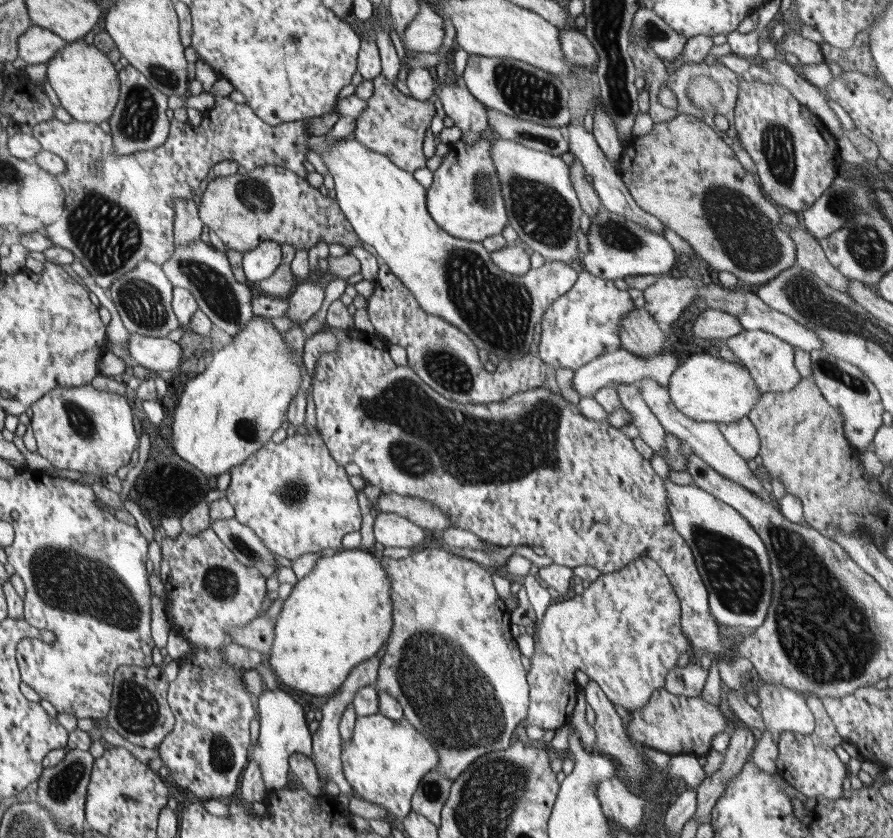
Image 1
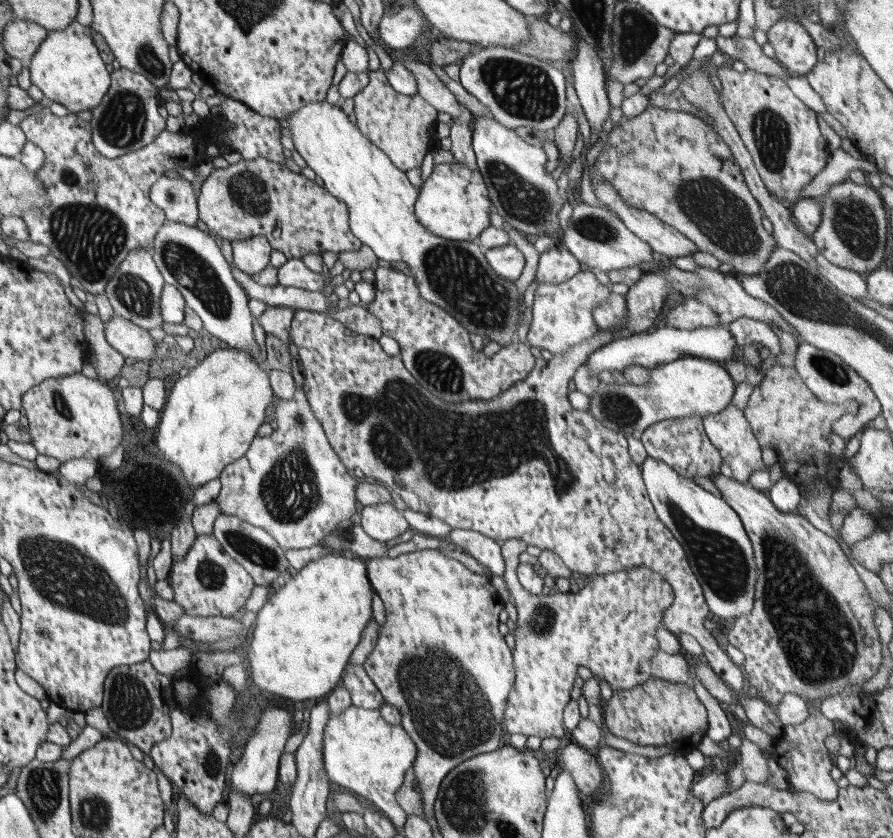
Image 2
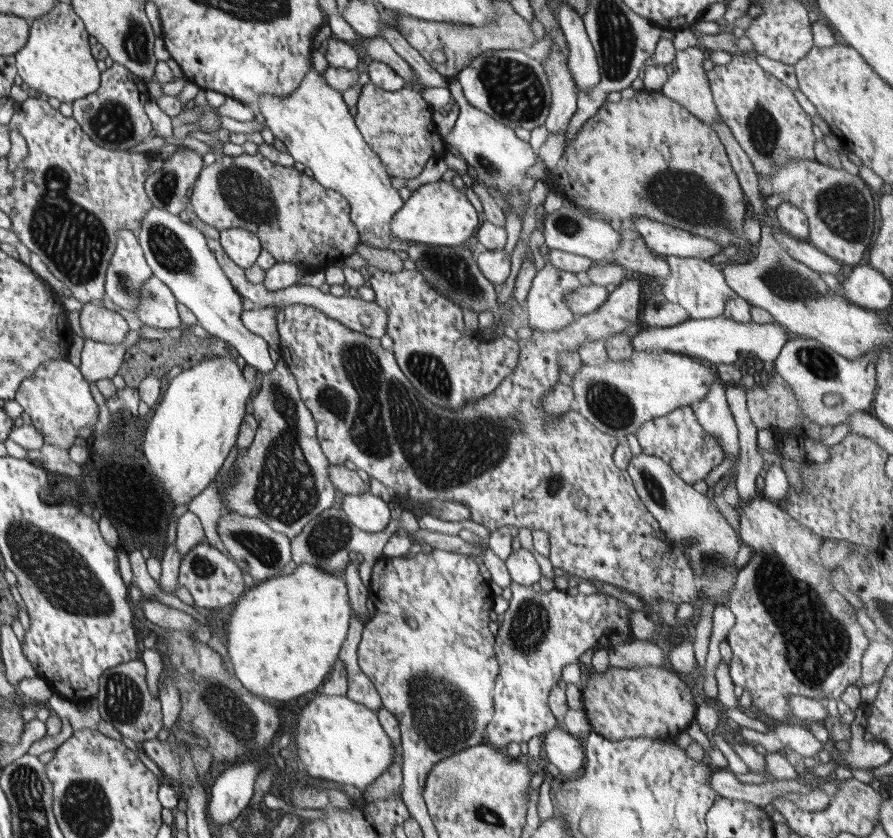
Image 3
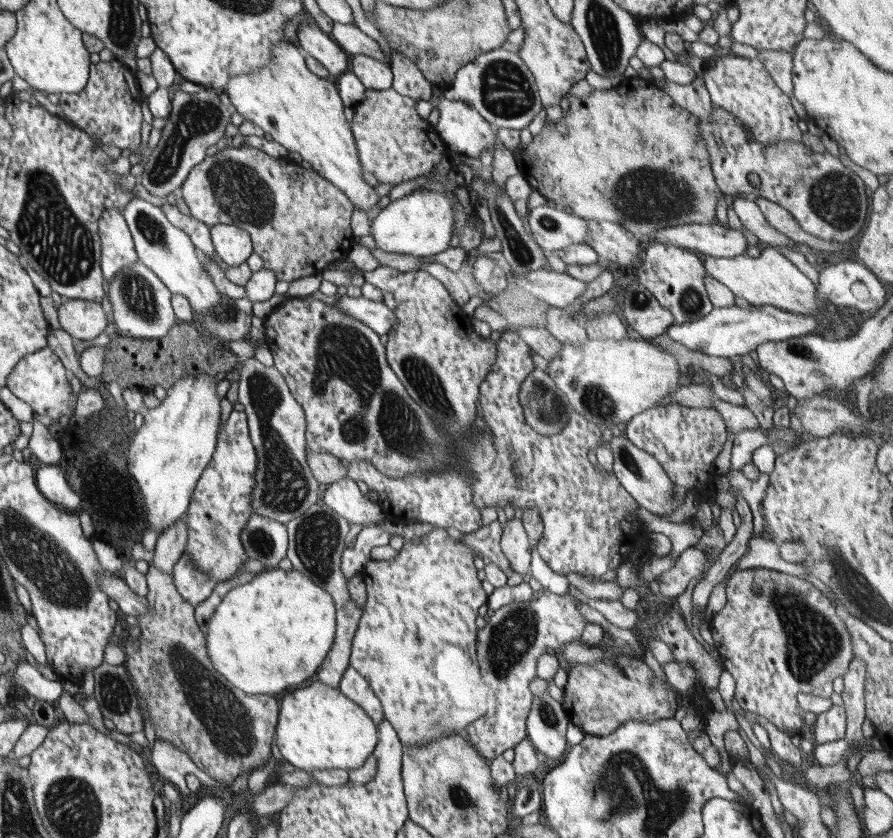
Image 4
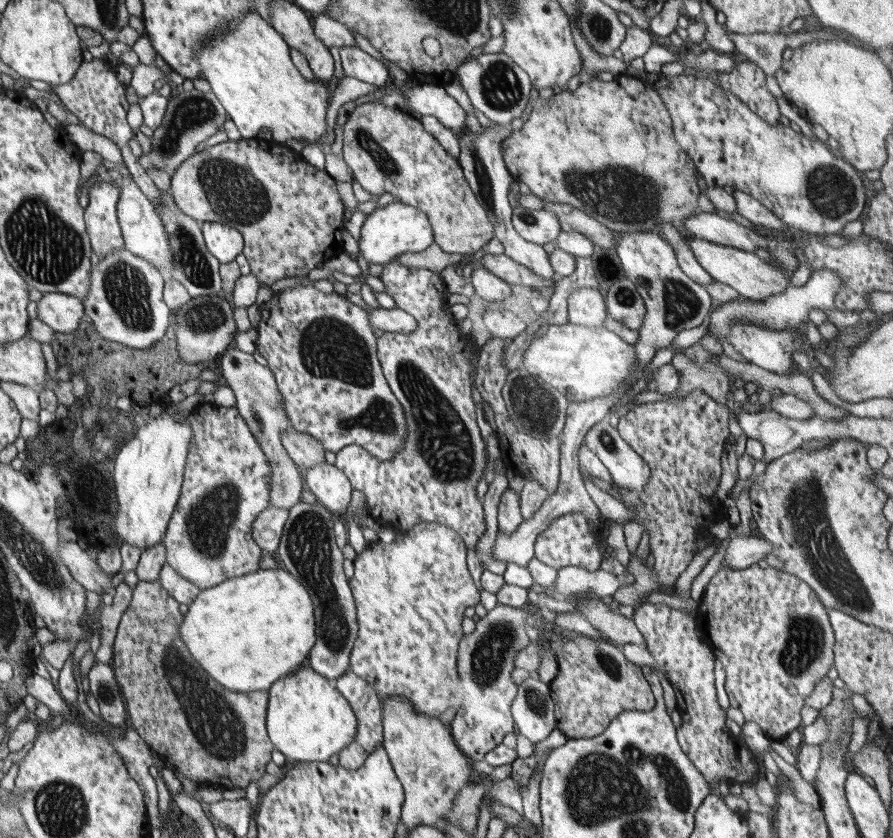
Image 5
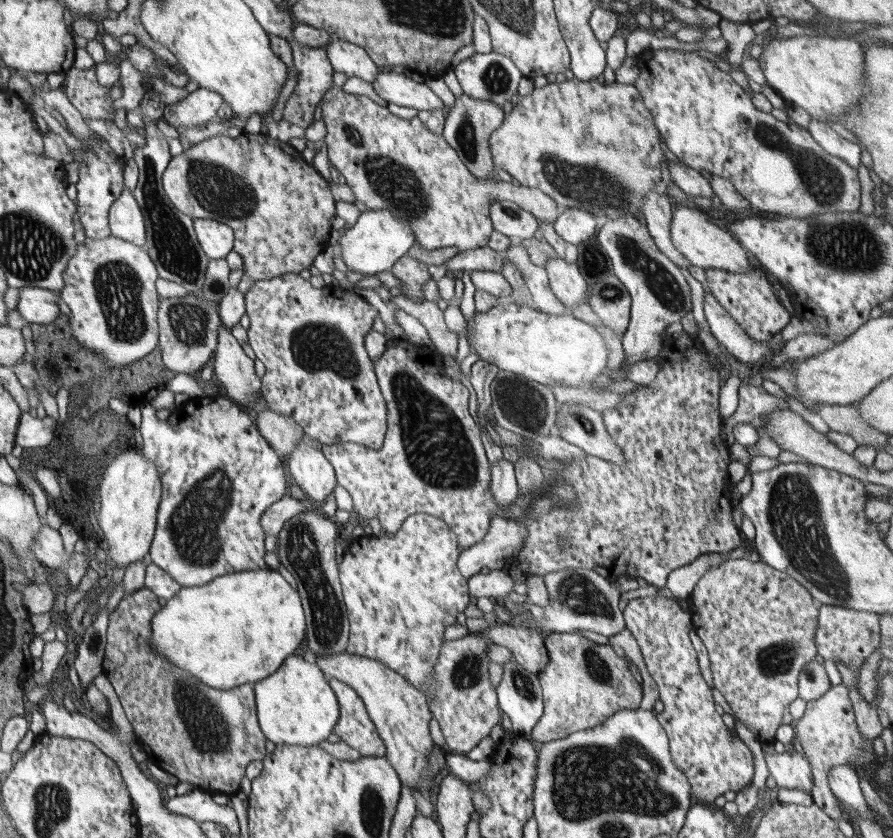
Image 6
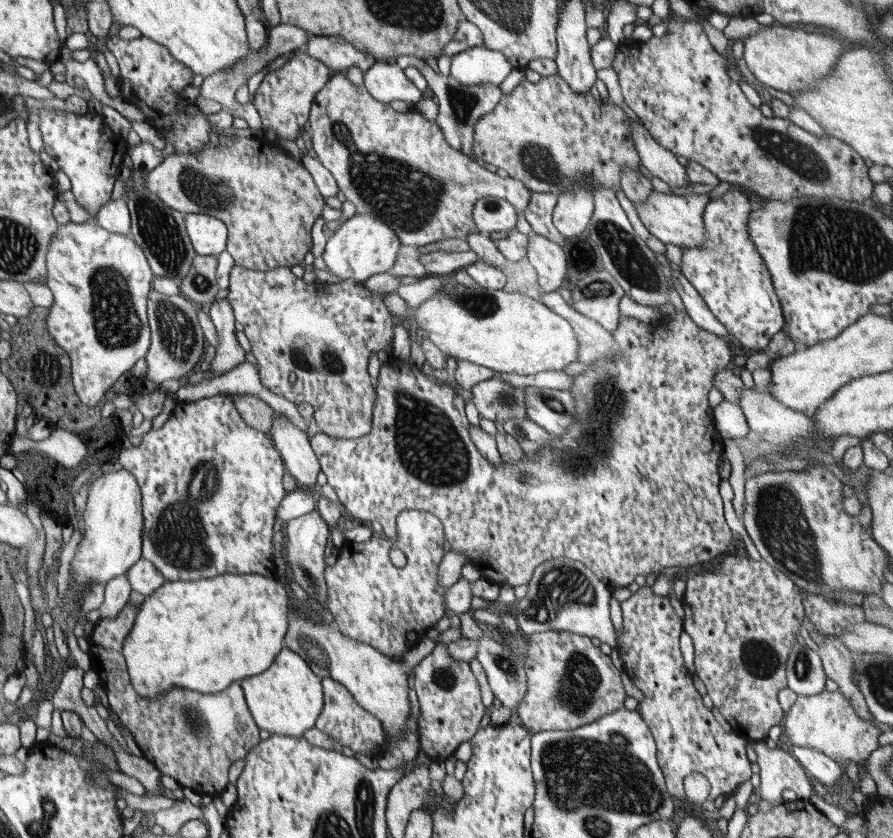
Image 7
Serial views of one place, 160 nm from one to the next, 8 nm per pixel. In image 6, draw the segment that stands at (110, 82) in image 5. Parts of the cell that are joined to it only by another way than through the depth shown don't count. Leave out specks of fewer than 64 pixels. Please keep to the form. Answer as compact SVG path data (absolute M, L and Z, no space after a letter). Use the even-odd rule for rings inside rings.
M94 67L88 70L72 68L65 75L62 90L80 115L92 120L114 119L114 115L119 111L112 108L114 100L108 96L112 85L100 86Z

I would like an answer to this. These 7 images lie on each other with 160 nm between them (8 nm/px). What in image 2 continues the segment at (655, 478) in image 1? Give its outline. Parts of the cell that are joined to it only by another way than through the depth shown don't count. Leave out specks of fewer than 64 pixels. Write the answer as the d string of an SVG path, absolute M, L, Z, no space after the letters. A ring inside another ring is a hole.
M646 273L642 278L638 279L628 291L625 296L625 303L627 304L627 320L625 324L621 324L615 330L604 330L599 328L599 332L595 336L588 338L572 349L563 352L563 354L553 354L552 359L545 360L544 357L536 359L536 364L529 372L528 378L518 381L513 384L508 390L501 392L498 396L488 400L471 400L462 401L460 403L449 403L445 400L440 400L431 392L428 392L419 382L410 374L410 371L404 366L401 355L390 356L382 350L377 339L371 336L361 335L354 332L347 326L344 326L339 320L332 318L330 315L320 314L319 312L300 310L298 309L293 316L291 328L289 329L289 337L293 339L294 345L298 348L298 354L302 360L304 368L304 392L307 396L307 401L311 406L314 416L321 422L325 435L329 440L330 446L334 452L339 456L339 459L344 463L347 469L360 468L365 476L379 480L381 484L386 484L390 490L394 490L404 502L408 505L410 510L414 512L422 512L425 515L436 516L451 526L453 529L460 530L473 530L480 534L488 536L488 538L496 542L506 542L511 539L521 539L526 545L537 546L541 551L552 551L564 562L566 568L571 572L578 572L581 575L587 576L602 576L608 575L612 572L621 572L628 568L650 568L653 572L660 574L670 584L672 592L675 594L675 600L668 609L664 609L662 615L662 624L666 630L670 630L676 637L681 632L694 636L703 648L703 659L709 667L720 676L724 683L732 686L736 692L737 700L741 703L745 710L746 716L752 725L760 728L775 740L779 739L783 732L783 724L778 718L775 708L768 704L766 701L757 699L756 697L747 697L744 695L744 674L741 667L736 665L726 655L725 648L721 648L718 640L714 637L712 631L707 630L704 626L704 620L713 618L712 613L709 611L705 602L705 596L699 581L696 579L695 573L690 568L685 552L682 549L680 542L674 538L669 528L662 520L658 518L657 512L652 508L651 500L647 494L647 488L641 475L641 466L637 465L631 457L628 448L627 437L606 428L600 420L595 419L590 411L582 411L575 409L569 401L568 384L573 380L575 372L578 370L579 365L584 365L587 358L592 352L602 348L606 344L620 340L620 338L630 337L636 333L641 333L646 330L651 330L660 324L662 314L664 314L664 302L668 296L668 288L670 283L660 274Z

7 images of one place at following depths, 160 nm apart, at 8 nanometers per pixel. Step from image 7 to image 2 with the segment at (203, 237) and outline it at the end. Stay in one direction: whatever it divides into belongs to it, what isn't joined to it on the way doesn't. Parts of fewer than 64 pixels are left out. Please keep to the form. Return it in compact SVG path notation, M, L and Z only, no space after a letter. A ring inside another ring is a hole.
M254 236L246 240L232 240L235 266L246 274L262 272L270 262L272 245L265 237Z

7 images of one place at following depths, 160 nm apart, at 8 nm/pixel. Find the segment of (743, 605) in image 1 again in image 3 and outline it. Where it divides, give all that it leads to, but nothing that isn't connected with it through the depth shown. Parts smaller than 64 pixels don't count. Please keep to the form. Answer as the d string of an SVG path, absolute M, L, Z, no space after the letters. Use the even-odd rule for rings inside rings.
M644 453L634 455L629 460L626 470L632 477L640 498L659 522L668 539L680 544L686 543L688 539L696 541L694 544L684 544L682 552L688 555L700 595L711 598L714 606L727 604L740 573L734 566L734 559L740 551L741 544L738 531L728 523L711 495L696 491L691 484L684 482L669 464L657 456Z

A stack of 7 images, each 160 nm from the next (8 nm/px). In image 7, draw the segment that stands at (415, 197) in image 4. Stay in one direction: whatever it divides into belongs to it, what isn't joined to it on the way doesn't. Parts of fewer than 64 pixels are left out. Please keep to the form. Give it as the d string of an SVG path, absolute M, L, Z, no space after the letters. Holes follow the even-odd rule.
M356 214L344 220L332 237L327 239L323 260L336 276L354 283L364 282L370 276L388 273L396 262L401 240L396 232L374 216Z

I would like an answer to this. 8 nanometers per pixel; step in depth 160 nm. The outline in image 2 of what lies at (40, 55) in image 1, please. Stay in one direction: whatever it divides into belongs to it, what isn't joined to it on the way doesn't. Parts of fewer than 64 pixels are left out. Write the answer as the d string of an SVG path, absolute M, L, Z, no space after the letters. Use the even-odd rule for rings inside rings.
M15 18L11 23L6 25L5 31L3 32L3 45L6 52L12 57L16 57L16 59L19 60L24 59L26 63L28 63L34 54L36 54L36 51L41 47L45 36L48 36L49 34L50 30L39 24Z

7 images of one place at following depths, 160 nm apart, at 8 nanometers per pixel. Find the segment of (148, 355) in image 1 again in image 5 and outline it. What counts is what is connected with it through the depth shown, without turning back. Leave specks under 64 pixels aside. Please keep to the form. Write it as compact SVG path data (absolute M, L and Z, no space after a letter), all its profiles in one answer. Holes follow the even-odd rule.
M44 292L42 299L38 300L38 318L48 324L56 332L74 332L78 330L80 321L84 318L85 306L81 298L62 294L60 292Z

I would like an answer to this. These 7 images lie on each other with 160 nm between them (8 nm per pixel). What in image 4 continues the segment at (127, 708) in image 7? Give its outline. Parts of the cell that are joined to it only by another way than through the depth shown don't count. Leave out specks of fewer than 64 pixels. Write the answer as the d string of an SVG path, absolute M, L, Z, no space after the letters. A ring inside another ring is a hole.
M151 566L146 574L146 582L148 613L136 617L142 636L140 639L132 639L127 634L126 627L126 637L121 644L125 652L124 666L136 688L143 715L150 715L156 727L157 739L168 741L189 754L196 766L213 779L231 784L233 779L243 772L252 772L264 766L271 756L270 750L279 721L278 700L272 695L245 694L233 687L221 672L216 670L209 659L205 634L196 623L195 607L178 594L172 575Z

